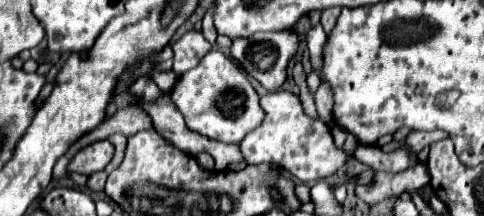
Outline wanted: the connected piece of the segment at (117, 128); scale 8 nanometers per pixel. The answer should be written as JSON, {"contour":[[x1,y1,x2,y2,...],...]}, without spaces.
{"contour":[[126,106,126,108,122,108,122,110,118,110,118,112,114,112,110,118,106,118,96,130,90,130,88,134,84,134,82,138,78,138,70,148,68,148,68,152,56,162,56,166,54,166,54,178,58,180,58,178,62,178,62,176,66,176,66,166,68,166,68,162,72,160,72,156,80,150,80,148,84,148,84,146,88,146,88,144,92,144,92,142,98,142,98,140,106,140,108,136,112,136,112,134,124,134,124,136,132,136,132,134,136,134,136,132,140,132,140,130,148,130,148,128,152,128,152,122,150,122,150,118,138,108,138,106]]}

